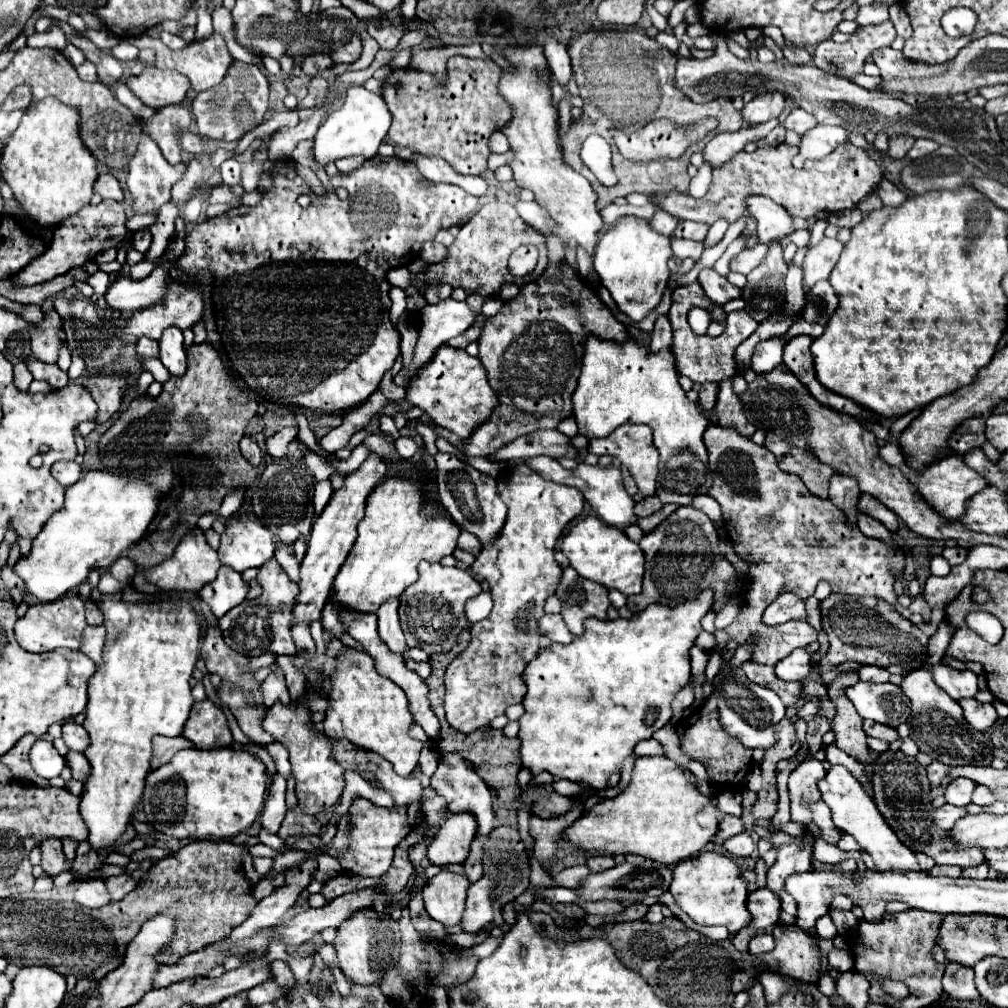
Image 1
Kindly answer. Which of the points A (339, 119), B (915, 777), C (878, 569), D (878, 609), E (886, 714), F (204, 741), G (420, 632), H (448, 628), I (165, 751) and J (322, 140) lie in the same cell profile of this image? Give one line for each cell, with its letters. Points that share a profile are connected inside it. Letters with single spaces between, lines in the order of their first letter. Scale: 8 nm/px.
A J
B
C
D
E
F
G H
I

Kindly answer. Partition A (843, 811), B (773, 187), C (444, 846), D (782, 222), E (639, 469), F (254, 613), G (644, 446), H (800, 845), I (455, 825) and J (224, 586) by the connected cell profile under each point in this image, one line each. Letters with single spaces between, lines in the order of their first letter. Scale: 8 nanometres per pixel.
A
B
C I
D
E G
F
H
J

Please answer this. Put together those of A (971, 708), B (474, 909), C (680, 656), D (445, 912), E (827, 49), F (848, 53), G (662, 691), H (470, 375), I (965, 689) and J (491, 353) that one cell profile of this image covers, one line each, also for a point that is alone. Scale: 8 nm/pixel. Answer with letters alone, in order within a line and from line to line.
A
B
C G
D
E F
H
I
J

